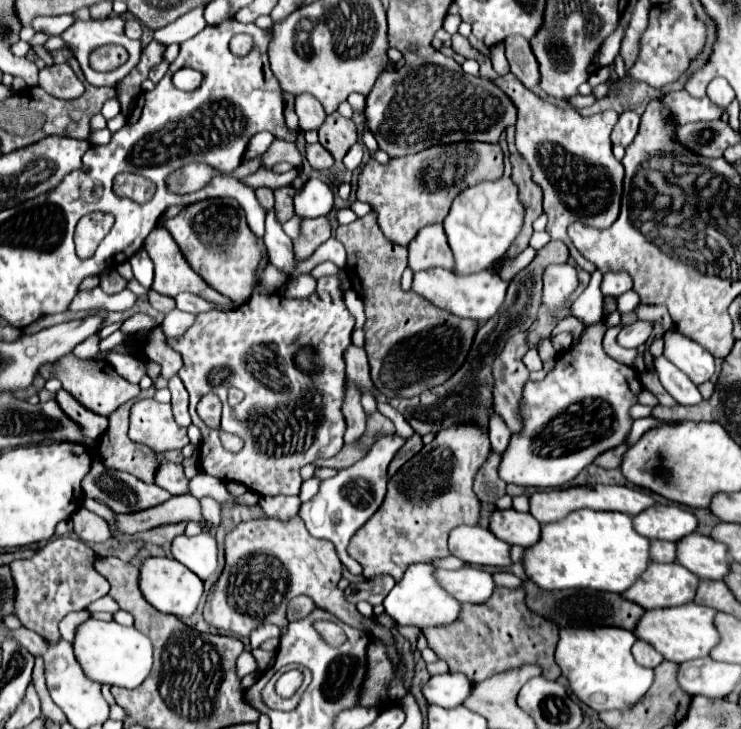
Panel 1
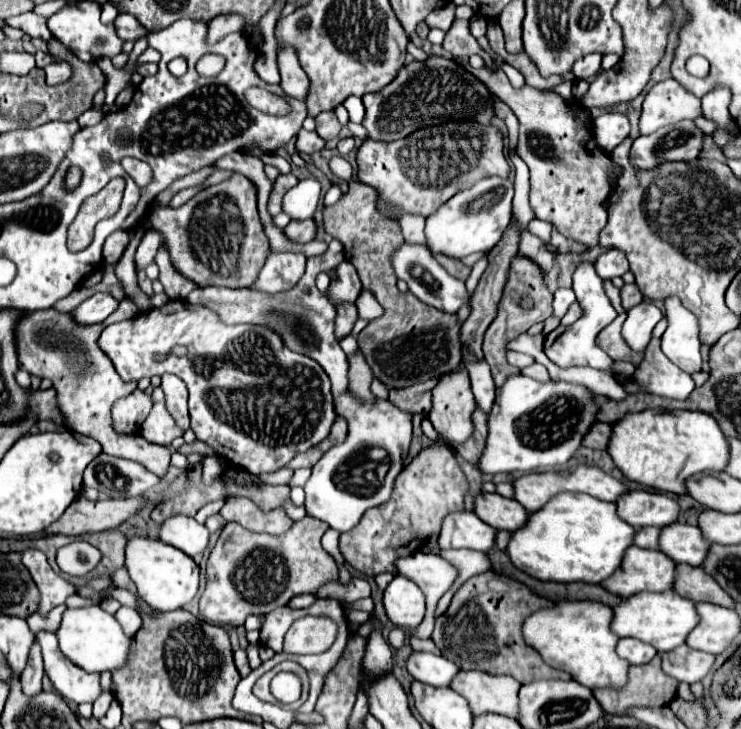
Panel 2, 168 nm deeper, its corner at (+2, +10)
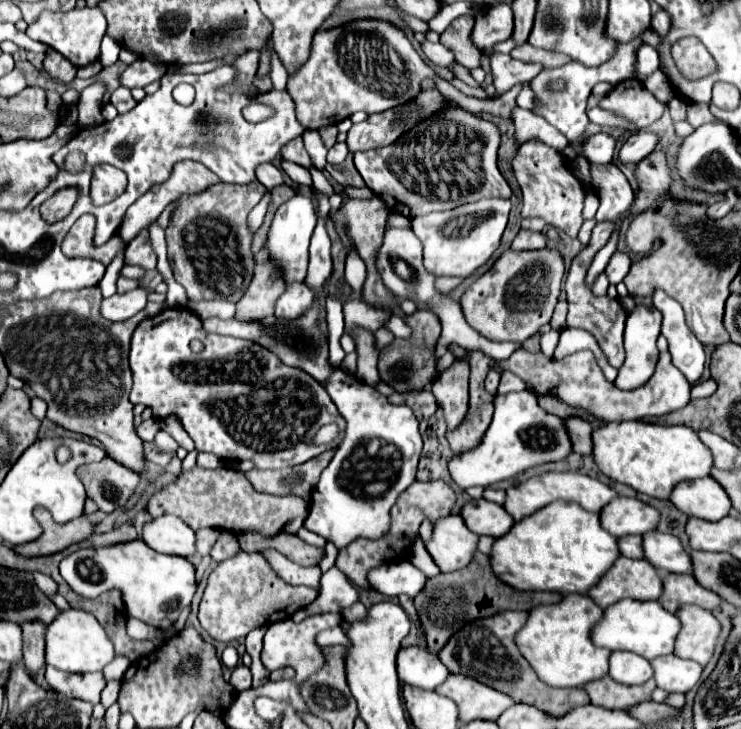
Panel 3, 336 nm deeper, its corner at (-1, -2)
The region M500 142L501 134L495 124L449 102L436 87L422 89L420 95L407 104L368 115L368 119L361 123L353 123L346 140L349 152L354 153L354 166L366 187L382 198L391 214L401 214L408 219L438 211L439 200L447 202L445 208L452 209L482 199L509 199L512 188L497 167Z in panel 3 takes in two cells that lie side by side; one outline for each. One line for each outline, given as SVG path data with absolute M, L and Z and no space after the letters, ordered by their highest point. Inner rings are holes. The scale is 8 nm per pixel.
M436 87L422 89L420 95L414 100L407 102L407 104L386 110L386 112L368 115L368 119L361 123L353 123L351 129L347 132L347 148L349 152L356 153L388 146L388 144L400 139L400 136L404 135L404 132L416 127L416 124L420 124L422 120L436 115L448 103L449 101L443 97L440 90Z
M449 102L436 115L422 120L388 146L354 153L353 162L366 187L382 198L390 213L401 214L410 219L438 211L439 200L447 202L445 208L452 209L482 199L509 199L512 196L512 188L497 167L500 142L501 134L495 124L484 120L481 115L463 110L456 103Z

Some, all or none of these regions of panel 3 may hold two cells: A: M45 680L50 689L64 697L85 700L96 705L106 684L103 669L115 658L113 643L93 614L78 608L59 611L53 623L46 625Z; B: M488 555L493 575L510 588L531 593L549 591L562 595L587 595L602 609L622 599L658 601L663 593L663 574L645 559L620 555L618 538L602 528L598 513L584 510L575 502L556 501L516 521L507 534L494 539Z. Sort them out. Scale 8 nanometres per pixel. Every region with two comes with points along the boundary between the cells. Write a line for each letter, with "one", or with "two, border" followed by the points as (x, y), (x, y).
A: two, border (46, 665), (51, 664), (63, 671), (78, 673), (95, 670), (101, 671)
B: two, border (620, 555), (603, 576), (586, 594)

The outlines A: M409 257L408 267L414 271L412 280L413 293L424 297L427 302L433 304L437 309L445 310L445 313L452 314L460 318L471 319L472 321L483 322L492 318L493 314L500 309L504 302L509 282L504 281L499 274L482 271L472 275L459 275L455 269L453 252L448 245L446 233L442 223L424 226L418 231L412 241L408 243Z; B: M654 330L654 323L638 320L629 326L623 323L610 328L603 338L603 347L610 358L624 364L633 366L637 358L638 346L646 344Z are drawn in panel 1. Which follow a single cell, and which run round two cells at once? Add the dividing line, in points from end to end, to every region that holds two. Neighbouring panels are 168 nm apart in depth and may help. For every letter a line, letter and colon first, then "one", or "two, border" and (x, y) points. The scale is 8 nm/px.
A: two, border (455, 272), (440, 266), (430, 266), (417, 270), (414, 273)
B: two, border (625, 326), (617, 334), (616, 340), (621, 346), (634, 350)

